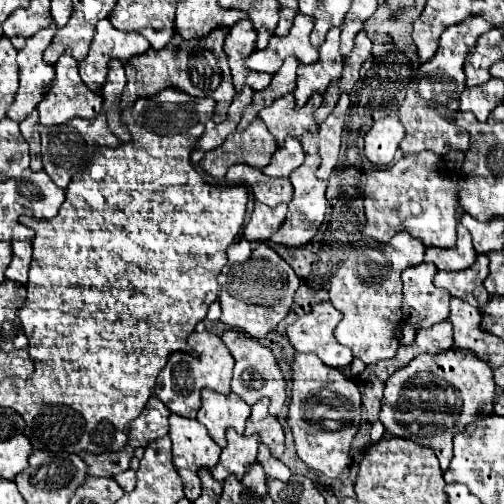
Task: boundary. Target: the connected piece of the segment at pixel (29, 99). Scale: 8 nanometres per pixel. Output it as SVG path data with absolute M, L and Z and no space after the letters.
M48 19L48 27L38 31L26 41L26 47L18 51L16 65L20 69L20 87L16 93L16 99L8 111L8 117L14 121L26 119L34 107L42 101L44 93L48 91L52 79L54 79L54 67L44 61L44 51L54 39L58 27L54 19Z

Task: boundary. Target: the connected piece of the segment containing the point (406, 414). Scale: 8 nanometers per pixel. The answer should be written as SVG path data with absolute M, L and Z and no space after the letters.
M450 349L442 355L418 355L386 381L380 421L388 435L408 437L420 445L432 447L440 467L446 471L452 459L452 437L462 431L466 423L492 415L494 391L492 369L468 351Z

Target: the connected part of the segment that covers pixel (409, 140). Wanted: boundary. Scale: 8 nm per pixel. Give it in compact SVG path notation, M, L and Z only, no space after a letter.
M472 17L454 27L448 27L440 35L440 45L438 45L436 55L430 61L422 63L422 65L430 65L432 69L426 71L426 75L424 75L422 67L420 67L420 75L408 85L406 99L398 111L402 125L406 129L406 137L400 143L400 151L404 155L420 153L424 149L430 149L438 155L446 155L452 149L468 151L470 135L466 131L460 131L454 123L450 123L450 119L446 119L446 115L460 111L458 99L460 99L462 91L466 89L466 77L464 77L466 55L476 45L478 37L490 29L494 29L492 23L486 23L482 17Z

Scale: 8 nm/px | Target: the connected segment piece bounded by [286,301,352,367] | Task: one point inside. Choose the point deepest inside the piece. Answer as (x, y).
(314, 333)

